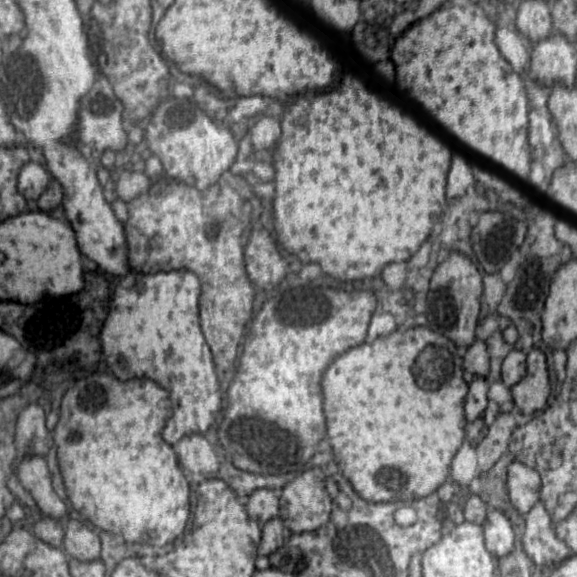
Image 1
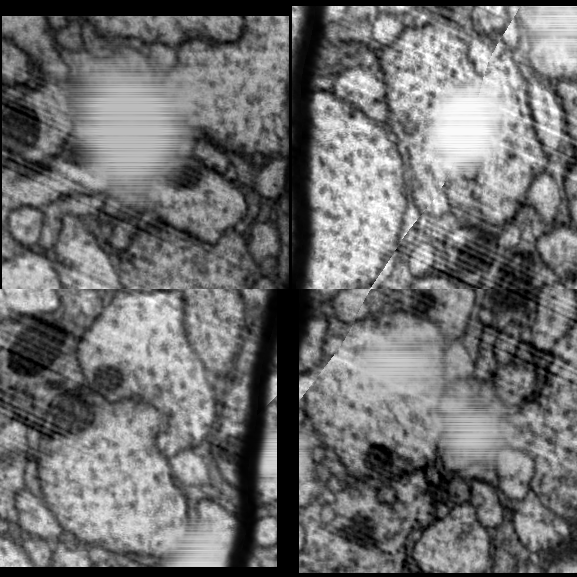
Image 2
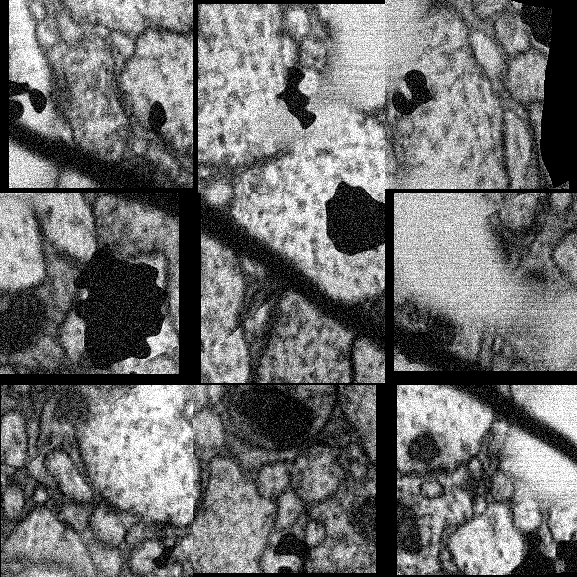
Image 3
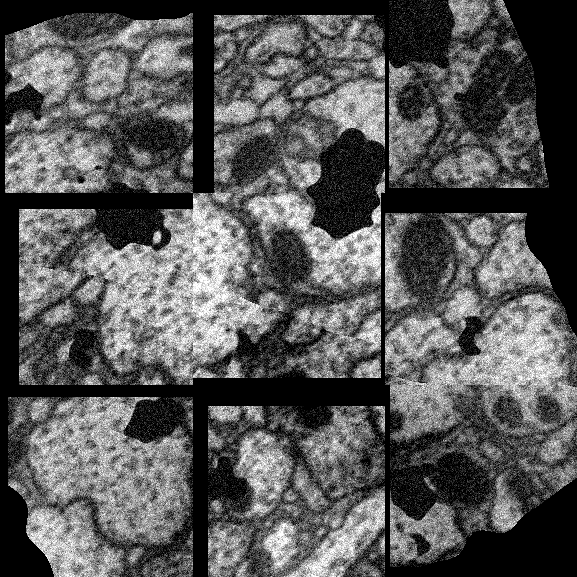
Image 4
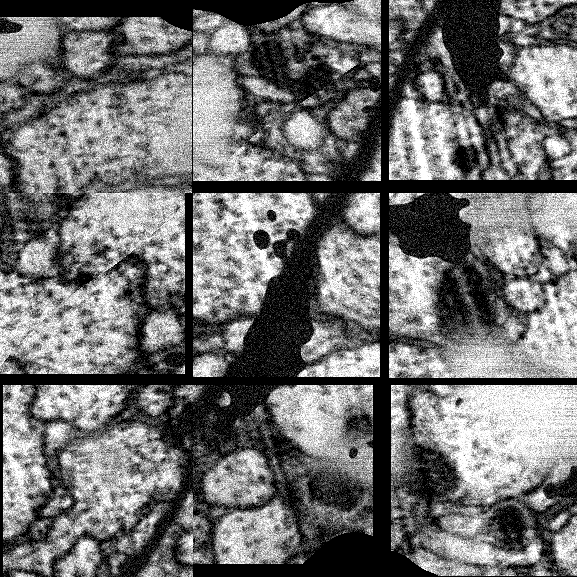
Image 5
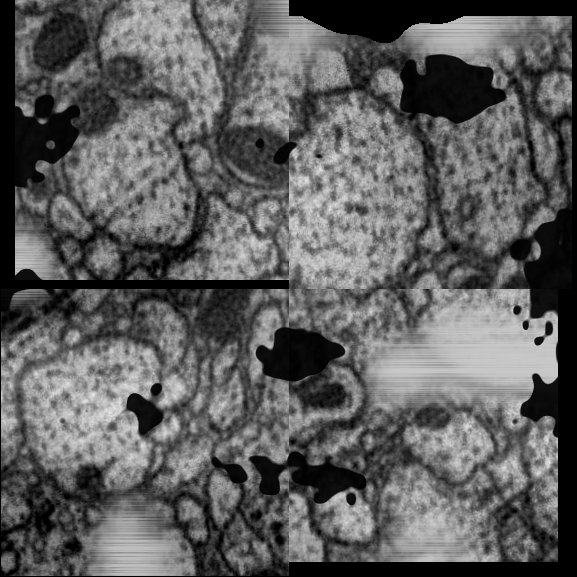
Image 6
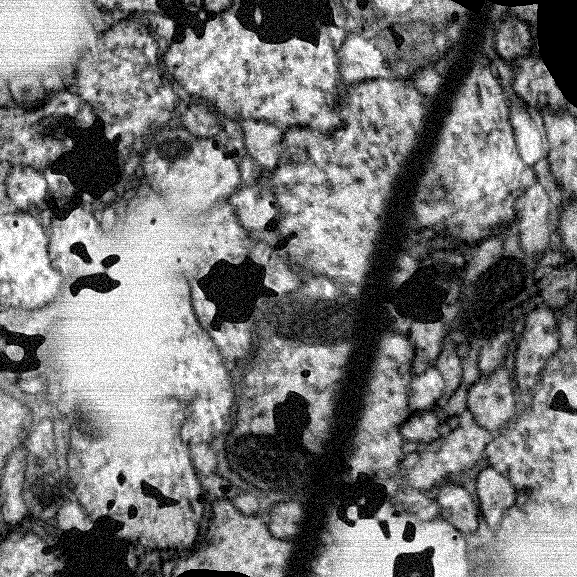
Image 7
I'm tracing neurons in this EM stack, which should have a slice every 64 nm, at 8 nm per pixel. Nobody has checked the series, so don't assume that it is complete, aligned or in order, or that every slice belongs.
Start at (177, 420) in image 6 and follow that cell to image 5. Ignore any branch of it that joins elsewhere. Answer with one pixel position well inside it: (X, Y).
(431, 85)

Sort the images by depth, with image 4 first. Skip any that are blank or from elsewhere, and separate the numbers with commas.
4, 1, 3, 2, 6, 7, 5

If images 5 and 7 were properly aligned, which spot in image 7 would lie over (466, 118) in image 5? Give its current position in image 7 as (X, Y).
(379, 466)

